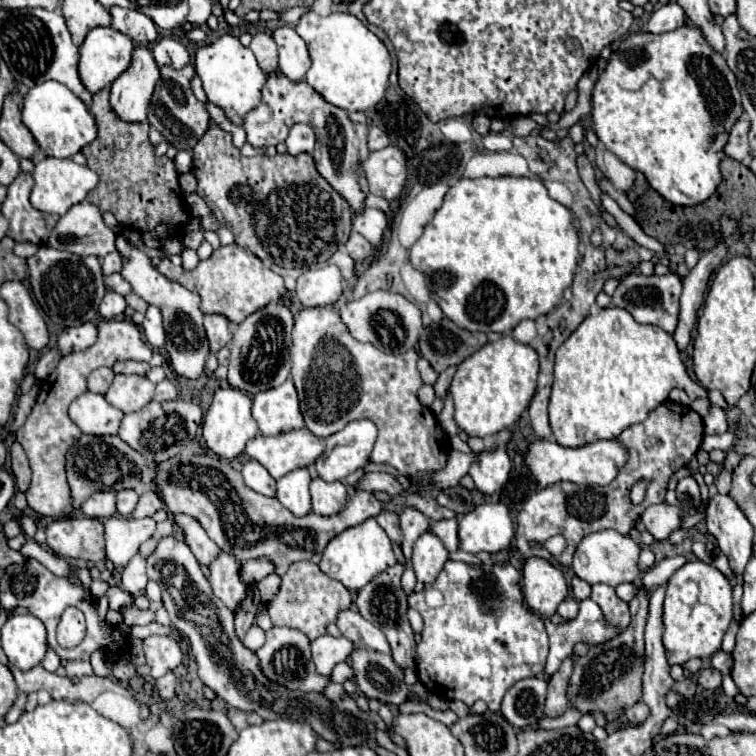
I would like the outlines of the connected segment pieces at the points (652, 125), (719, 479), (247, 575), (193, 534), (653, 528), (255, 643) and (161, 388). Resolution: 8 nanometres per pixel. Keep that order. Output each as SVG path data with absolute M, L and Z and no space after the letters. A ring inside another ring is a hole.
M681 26L673 32L629 34L609 58L593 88L593 130L603 146L629 168L645 174L667 202L675 206L697 206L711 198L721 182L721 152L727 144L727 132L743 114L741 94L735 74L727 68L723 54L715 52L697 26ZM719 138L719 148L711 148Z
M721 468L719 474L715 476L715 486L721 494L727 494L731 490L731 474L725 468Z
M259 558L259 560L247 560L243 564L243 568L241 568L241 580L245 584L257 584L263 576L271 574L273 570L275 568L271 568L269 560L263 560L263 558Z
M173 514L173 520L181 528L181 532L185 536L185 544L191 548L195 558L201 564L209 566L211 560L219 554L219 546L207 536L203 526L195 518L191 518L187 514Z
M667 502L653 504L643 512L641 520L655 540L667 540L681 526L681 508Z
M251 626L249 628L249 632L247 632L247 636L245 636L245 640L243 640L243 646L245 648L249 648L251 652L257 652L261 646L265 644L265 632L259 628L259 626Z
M163 380L157 384L157 390L155 390L155 400L159 402L169 402L169 400L175 400L177 398L177 388L169 382L169 380Z

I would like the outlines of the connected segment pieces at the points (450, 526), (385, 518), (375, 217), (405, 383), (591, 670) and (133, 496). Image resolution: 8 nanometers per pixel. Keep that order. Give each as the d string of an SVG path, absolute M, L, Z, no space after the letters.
M431 520L429 530L445 544L449 552L455 552L459 548L459 536L457 536L457 520Z
M385 510L385 512L381 512L381 514L377 516L377 522L379 522L379 526L387 532L387 536L391 538L393 544L401 544L401 540L403 540L403 532L401 532L399 516L397 516L397 514Z
M365 208L355 220L353 220L355 232L359 232L365 240L371 242L373 248L379 248L383 244L383 234L387 230L387 218L381 210Z
M303 308L293 326L291 380L299 394L305 428L327 438L351 420L367 418L379 430L371 462L389 464L403 476L445 468L449 438L433 412L417 400L417 390L423 386L417 360L415 350L393 356L379 352L373 344L357 342L333 308Z
M639 588L637 596L629 602L631 610L631 624L627 630L623 630L619 636L611 638L609 642L591 646L585 656L579 656L575 662L575 670L569 682L569 706L579 706L579 710L595 712L601 710L607 720L615 720L623 708L633 706L641 700L641 676L643 676L643 630L645 630L645 618L647 618L647 604L649 604L649 592Z
M119 490L117 492L117 512L121 516L129 516L135 510L137 500L139 500L139 496L135 490Z

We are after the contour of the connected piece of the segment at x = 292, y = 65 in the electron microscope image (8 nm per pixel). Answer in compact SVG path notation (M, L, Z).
M291 26L277 28L273 32L273 38L279 46L279 70L291 82L305 80L307 68L311 66L311 58L307 54L307 46L303 38Z

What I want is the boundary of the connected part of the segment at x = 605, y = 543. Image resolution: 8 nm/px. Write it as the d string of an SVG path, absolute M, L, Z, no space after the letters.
M603 530L585 536L579 546L575 548L573 554L573 572L581 580L593 584L607 584L607 586L617 586L623 582L637 582L641 572L637 568L637 558L639 558L639 544L635 544L629 536L623 536L615 530Z

